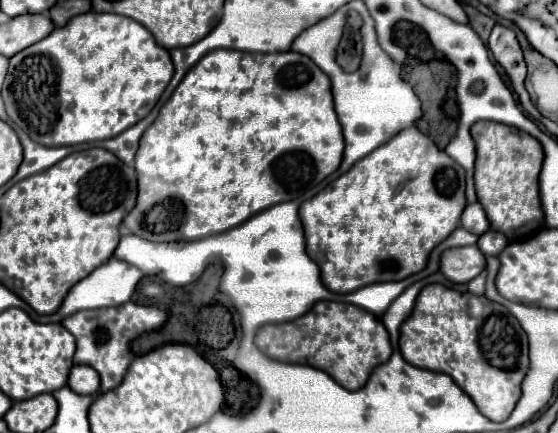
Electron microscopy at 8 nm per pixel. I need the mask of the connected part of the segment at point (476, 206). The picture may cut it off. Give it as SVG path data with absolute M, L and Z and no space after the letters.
M470 203L464 207L464 211L460 215L460 227L464 227L466 231L470 231L474 235L482 235L484 231L488 231L488 219L486 219L480 203Z

